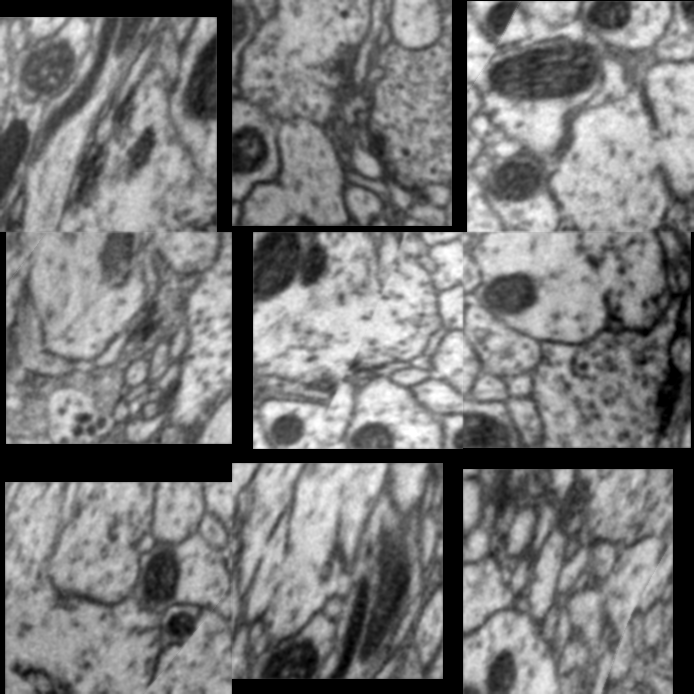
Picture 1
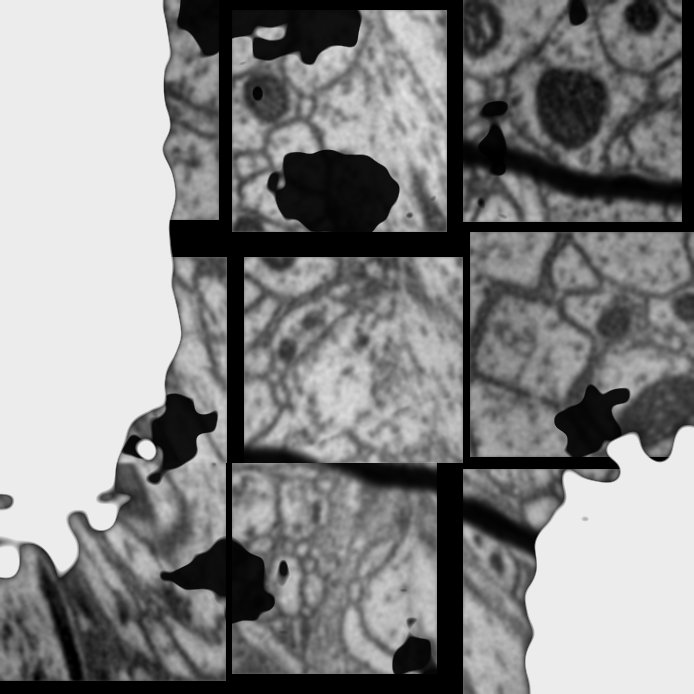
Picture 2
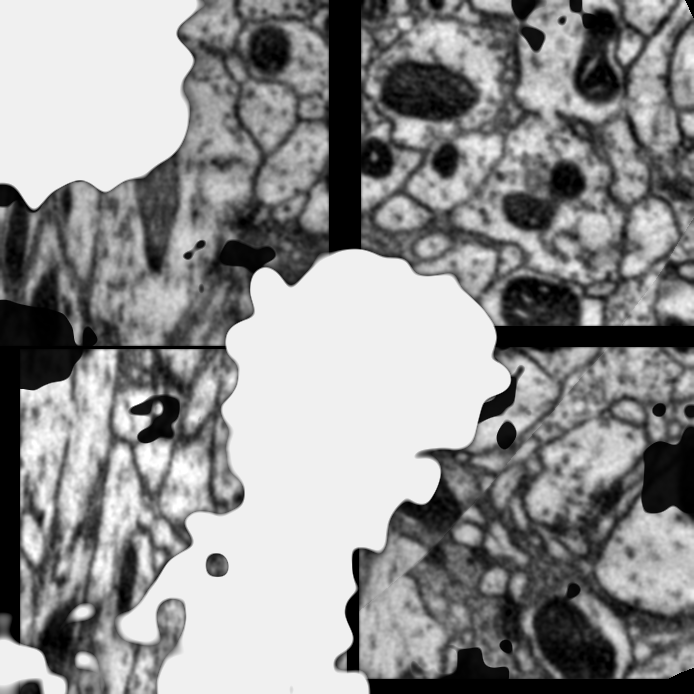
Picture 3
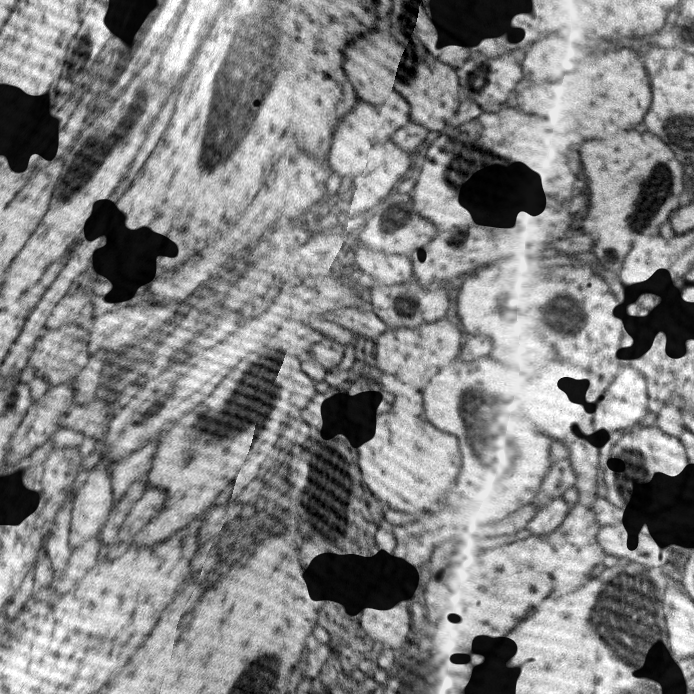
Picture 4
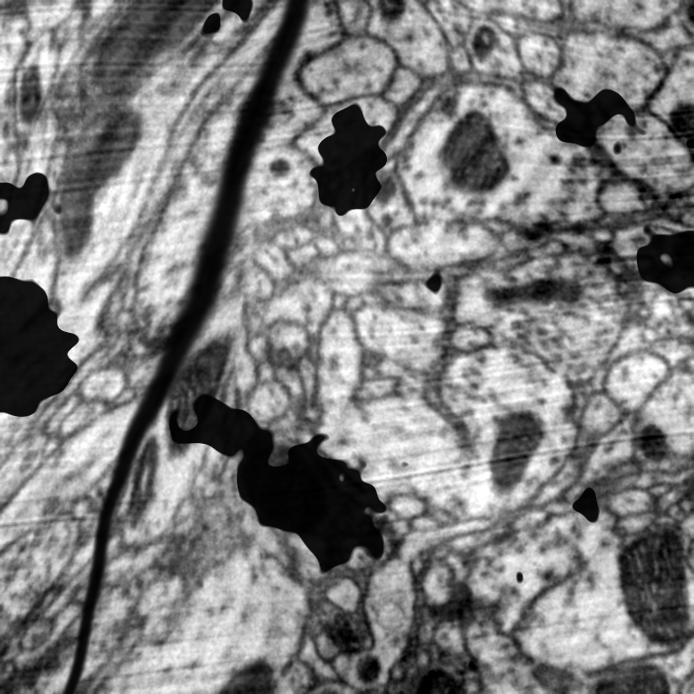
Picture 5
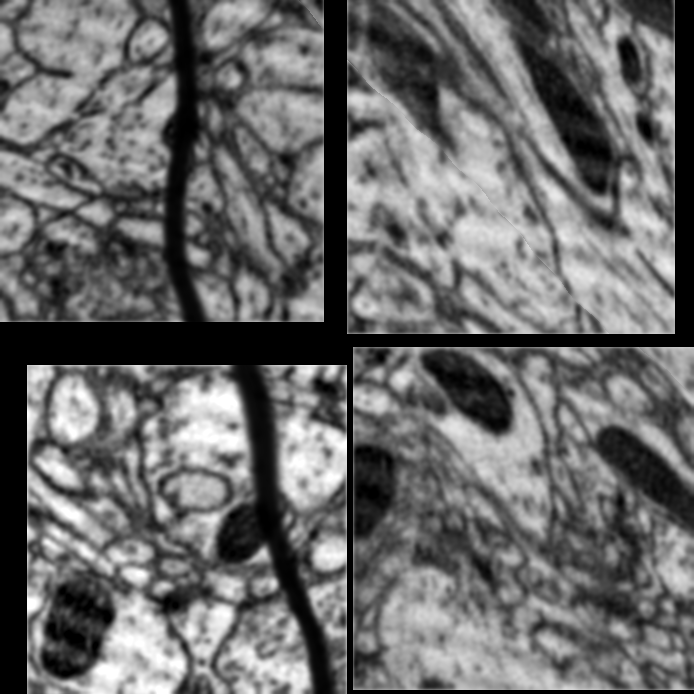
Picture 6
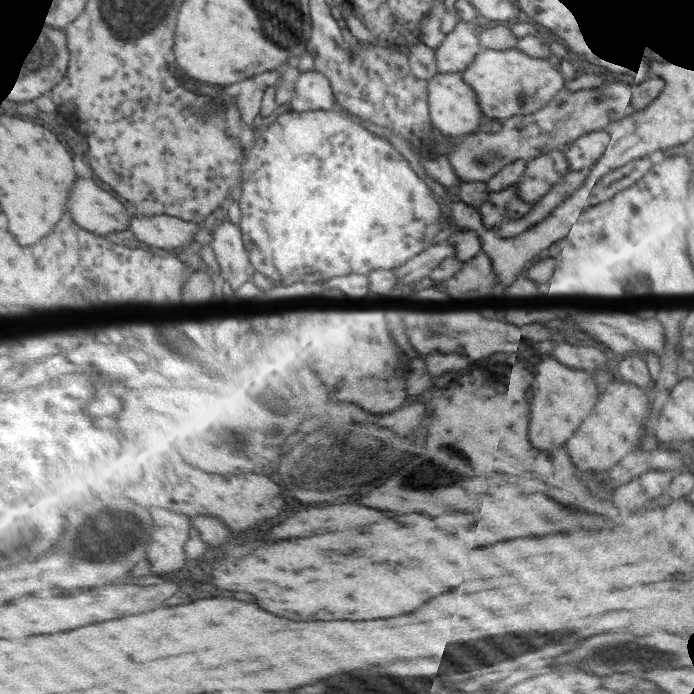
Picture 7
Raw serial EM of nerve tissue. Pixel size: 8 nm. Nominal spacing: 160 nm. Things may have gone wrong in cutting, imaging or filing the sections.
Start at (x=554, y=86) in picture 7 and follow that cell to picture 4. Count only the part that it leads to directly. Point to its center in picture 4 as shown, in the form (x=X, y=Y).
(x=647, y=470)

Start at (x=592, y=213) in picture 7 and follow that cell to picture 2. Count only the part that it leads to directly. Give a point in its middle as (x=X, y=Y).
(x=656, y=405)

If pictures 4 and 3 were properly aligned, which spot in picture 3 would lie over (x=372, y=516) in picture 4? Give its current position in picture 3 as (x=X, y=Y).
(x=465, y=460)

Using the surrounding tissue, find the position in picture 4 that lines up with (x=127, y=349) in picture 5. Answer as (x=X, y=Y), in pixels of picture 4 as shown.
(x=90, y=296)

